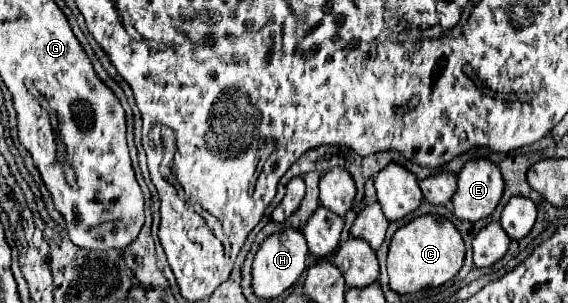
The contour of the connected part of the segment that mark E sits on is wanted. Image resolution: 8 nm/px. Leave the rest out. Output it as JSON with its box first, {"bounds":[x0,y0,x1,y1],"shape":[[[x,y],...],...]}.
{"bounds":[452,157,502,221],"shape":[[[488,157],[468,161],[458,173],[458,189],[452,197],[452,211],[462,221],[480,221],[494,211],[502,191],[502,173]]]}

